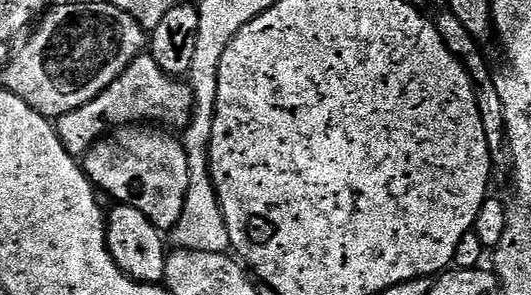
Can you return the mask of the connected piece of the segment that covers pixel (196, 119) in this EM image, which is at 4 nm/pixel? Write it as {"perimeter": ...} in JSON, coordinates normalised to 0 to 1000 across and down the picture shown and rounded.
{"perimeter":[[[362,210],[358,281],[369,336],[362,373],[362,410],[343,447],[343,485],[356,536],[358,631],[350,644],[350,698],[343,732],[320,783],[320,814],[331,841],[380,847],[382,854],[429,854],[429,736],[424,732],[407,654],[407,620],[399,614],[395,505],[399,498],[399,403],[407,383],[411,319],[411,224],[392,210]]]}

